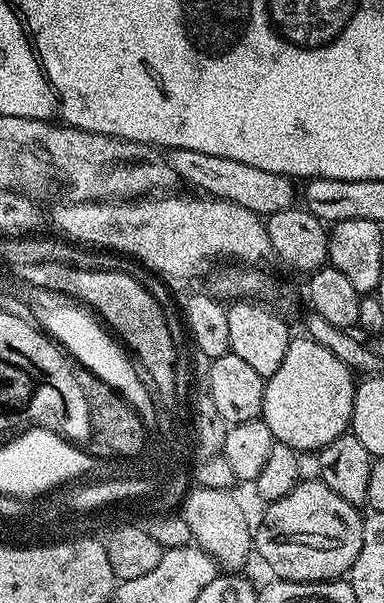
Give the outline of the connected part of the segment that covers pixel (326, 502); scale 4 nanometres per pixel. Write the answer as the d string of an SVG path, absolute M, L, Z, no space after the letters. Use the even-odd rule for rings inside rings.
M320 478L316 480L302 480L301 483L295 486L295 490L291 490L291 494L287 494L283 498L272 501L272 503L270 503L266 508L269 509L266 510L265 517L261 520L261 532L259 528L259 531L255 536L255 548L256 551L261 551L262 558L265 559L275 571L277 571L274 573L276 573L276 575L282 580L298 580L304 584L315 584L318 580L336 580L344 577L346 573L348 573L354 562L359 558L359 550L363 550L365 521L362 513L357 513L360 512L358 505L347 502L339 494L335 494L335 490L328 488Z

